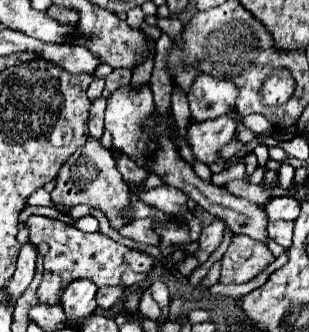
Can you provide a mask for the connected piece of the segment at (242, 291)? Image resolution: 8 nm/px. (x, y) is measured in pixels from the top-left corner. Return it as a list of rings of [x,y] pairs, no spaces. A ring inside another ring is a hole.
[[[284,251],[272,265],[268,265],[256,279],[252,279],[252,281],[248,281],[248,283],[242,283],[242,285],[222,285],[222,283],[216,283],[214,287],[209,288],[210,293],[214,293],[214,295],[224,295],[224,297],[232,297],[232,299],[238,299],[238,297],[242,297],[242,295],[246,295],[246,293],[250,293],[252,289],[256,289],[256,287],[260,287],[260,285],[264,285],[266,283],[266,279],[268,279],[268,275],[272,273],[272,271],[276,271],[276,269],[280,269],[280,265],[284,265],[288,261],[288,253]]]

